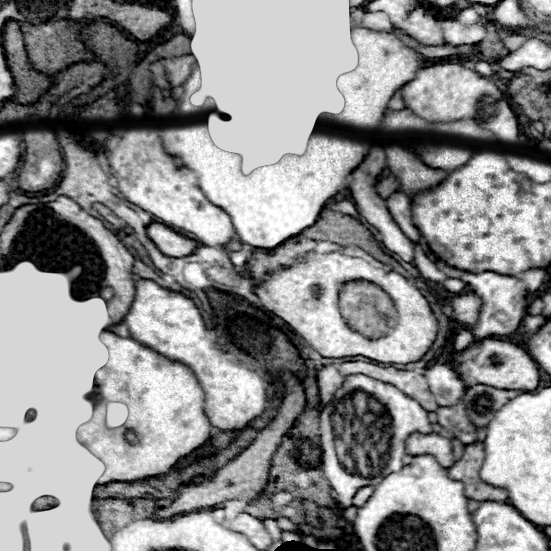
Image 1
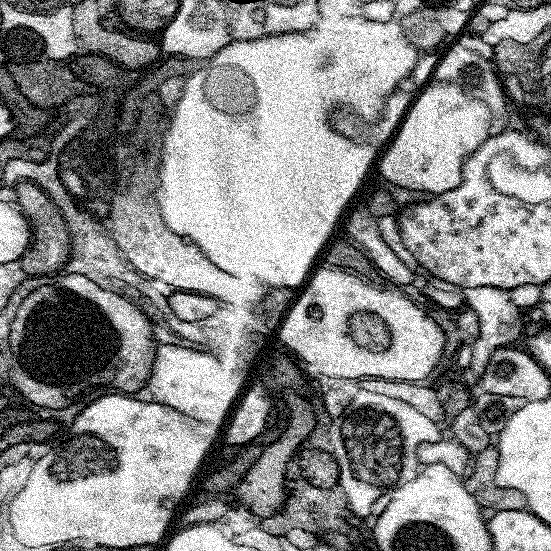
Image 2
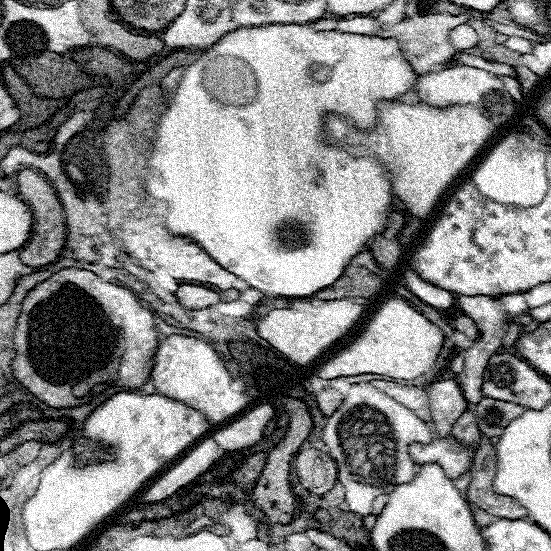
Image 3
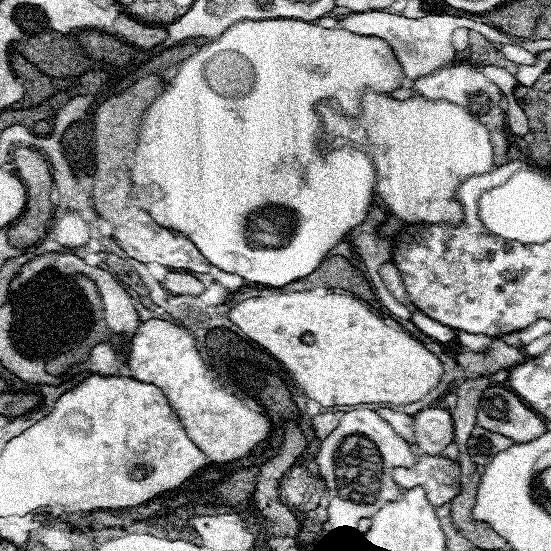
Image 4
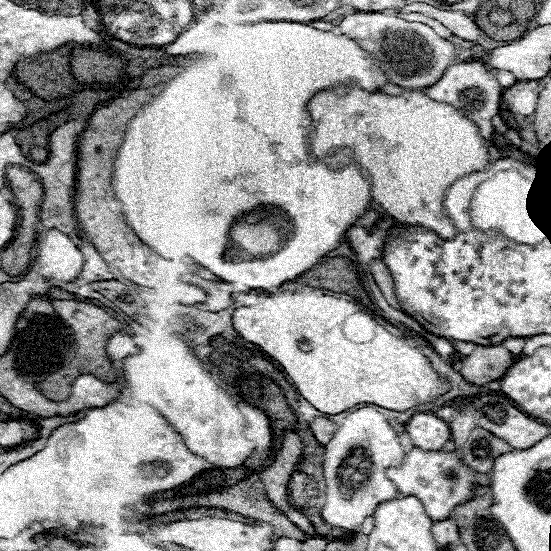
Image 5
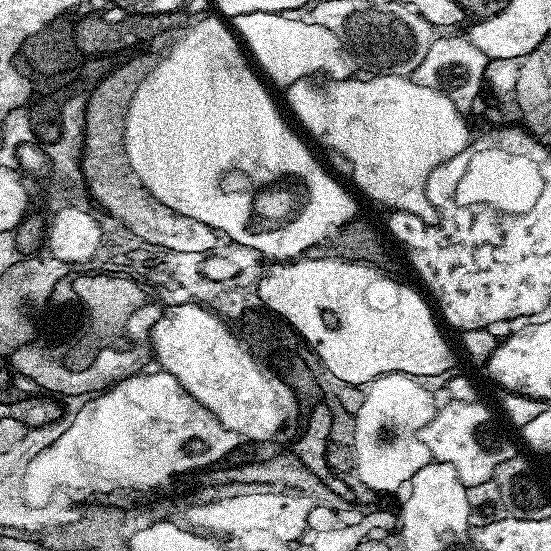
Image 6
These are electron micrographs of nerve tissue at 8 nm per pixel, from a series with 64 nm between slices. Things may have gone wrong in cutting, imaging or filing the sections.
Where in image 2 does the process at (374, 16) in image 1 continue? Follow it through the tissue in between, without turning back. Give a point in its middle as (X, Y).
(382, 11)

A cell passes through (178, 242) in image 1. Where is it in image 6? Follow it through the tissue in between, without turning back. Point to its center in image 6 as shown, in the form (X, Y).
(218, 269)

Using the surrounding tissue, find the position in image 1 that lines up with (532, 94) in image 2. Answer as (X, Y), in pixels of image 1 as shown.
(543, 124)

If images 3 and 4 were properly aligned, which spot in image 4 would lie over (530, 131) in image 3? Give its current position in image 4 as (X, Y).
(545, 173)

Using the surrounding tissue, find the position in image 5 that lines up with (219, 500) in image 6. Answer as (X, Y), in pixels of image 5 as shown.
(186, 522)

